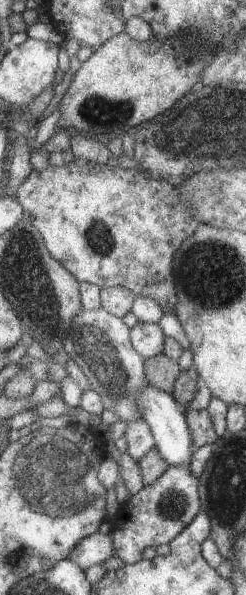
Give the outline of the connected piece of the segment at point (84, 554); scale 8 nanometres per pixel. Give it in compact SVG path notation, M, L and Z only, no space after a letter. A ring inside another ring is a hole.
M97 532L83 538L83 540L79 540L67 559L75 562L81 570L86 571L94 564L103 564L111 556L115 556L111 533L105 535Z

